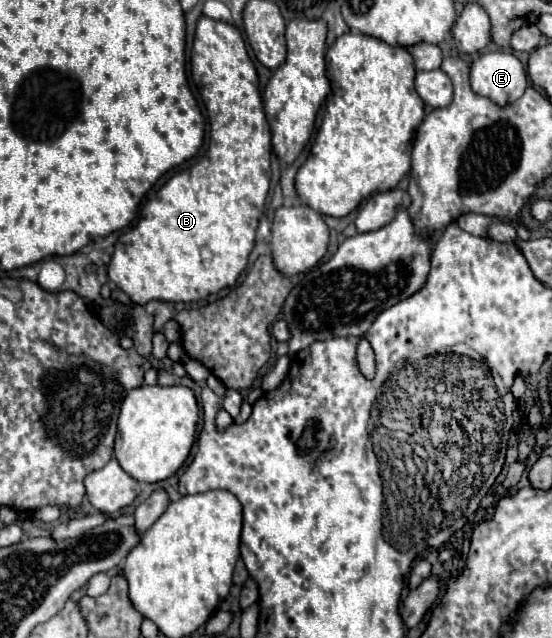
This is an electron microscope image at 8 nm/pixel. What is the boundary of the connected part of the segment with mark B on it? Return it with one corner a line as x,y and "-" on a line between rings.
202,16
198,20
198,26
196,26
196,38
194,38
194,48
192,48
190,62
192,62
192,80
196,82
196,86
200,90
200,96
202,96
202,100
206,104
208,118
210,118
210,146
208,146
208,156
205,155
204,158
192,167
174,175
160,189
158,196
154,200
148,200
144,204
142,216
140,216
138,224
130,232
126,232
126,234
122,234
118,238
116,250
114,250
112,260
108,264
108,278
118,288
122,288
132,298
132,302
136,302
140,306
144,306
150,300
164,300
164,302
196,302
196,300
206,300
210,294
218,294
222,288
232,286
238,280
240,272
248,264
248,256
250,256
250,252
254,248
256,226
258,226
258,220
260,220
260,216
264,212
264,202
266,202
266,196
268,196
268,186
270,186
270,126
263,108
256,68
254,68
254,64
252,64
252,60
250,60
250,56
246,52
246,44
242,40
240,30
234,24
218,22
218,20
212,20
208,16

